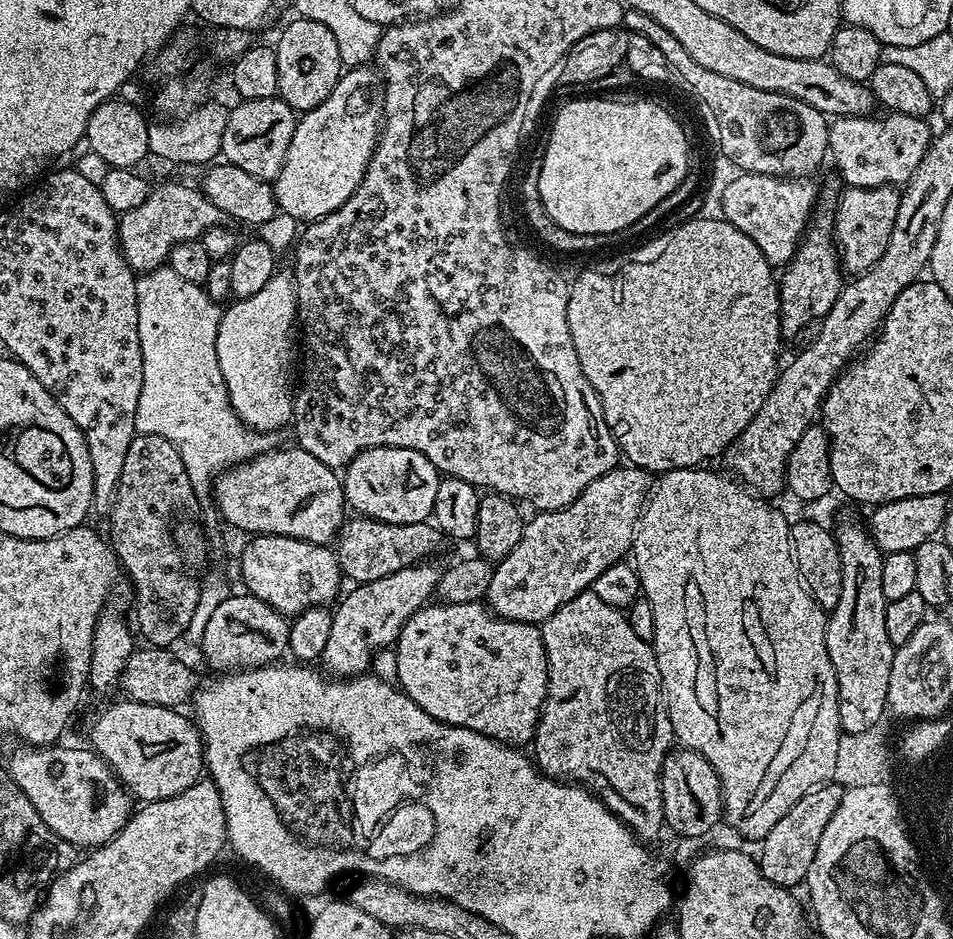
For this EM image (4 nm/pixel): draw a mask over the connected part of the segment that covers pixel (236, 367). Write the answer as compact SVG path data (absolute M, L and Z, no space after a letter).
M277 270L276 273L270 278L270 282L266 282L266 286L262 286L262 290L258 290L258 294L250 294L250 298L242 298L241 300L233 299L231 303L229 303L221 311L220 313L220 325L218 326L218 338L216 339L216 353L218 354L218 370L222 370L222 378L226 382L226 390L228 391L228 397L230 398L230 402L232 403L232 408L238 414L238 418L242 421L247 428L254 429L255 432L263 432L265 434L273 434L272 432L276 432L279 428L289 427L291 418L292 418L292 402L294 399L294 368L292 372L292 332L294 336L294 329L298 324L298 317L296 315L296 281L293 279L291 275L288 276L284 273L284 270Z

